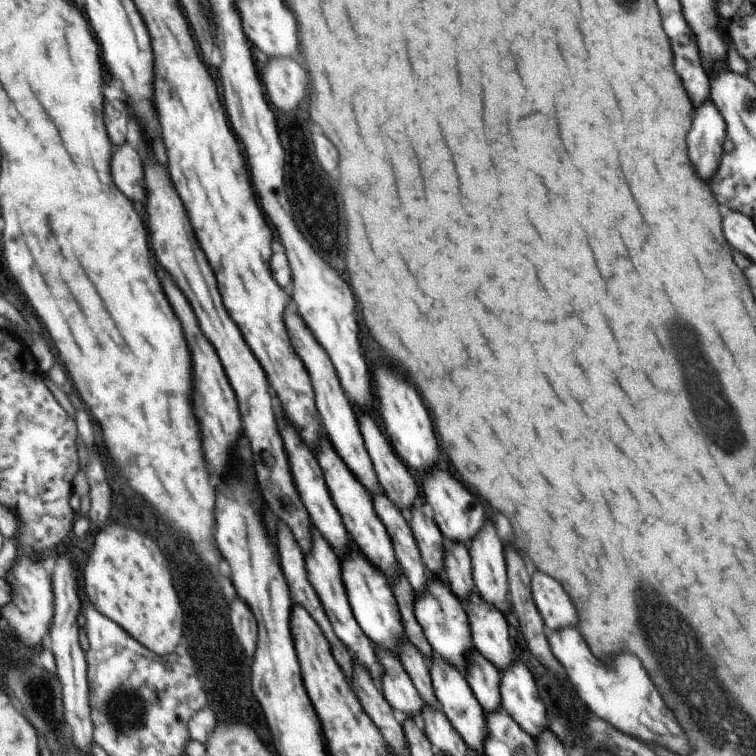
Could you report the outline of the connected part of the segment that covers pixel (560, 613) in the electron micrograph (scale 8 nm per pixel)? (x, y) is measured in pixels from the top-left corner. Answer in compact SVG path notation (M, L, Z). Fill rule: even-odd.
M541 572L533 574L533 590L530 588L530 592L534 605L549 630L577 626L577 612L569 602L569 596L553 578Z

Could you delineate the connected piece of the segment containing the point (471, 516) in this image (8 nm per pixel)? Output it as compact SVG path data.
M439 466L429 470L429 474L423 482L423 488L419 484L419 490L420 502L424 505L428 515L434 520L443 539L467 545L483 524L483 518L485 518L483 504L471 492L467 492L445 468L439 468Z

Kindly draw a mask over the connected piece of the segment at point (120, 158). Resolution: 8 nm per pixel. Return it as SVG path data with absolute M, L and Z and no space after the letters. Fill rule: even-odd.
M131 144L115 148L113 152L113 178L117 186L131 198L143 200L143 168L139 154L133 150Z

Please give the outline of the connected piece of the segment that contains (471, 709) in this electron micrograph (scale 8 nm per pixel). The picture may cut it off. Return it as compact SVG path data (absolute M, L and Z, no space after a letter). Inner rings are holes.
M433 654L428 663L430 681L433 687L435 698L437 698L440 709L445 713L451 726L464 740L469 750L476 753L482 752L482 740L484 739L484 710L479 706L473 696L463 672L452 664L444 661L443 658Z

